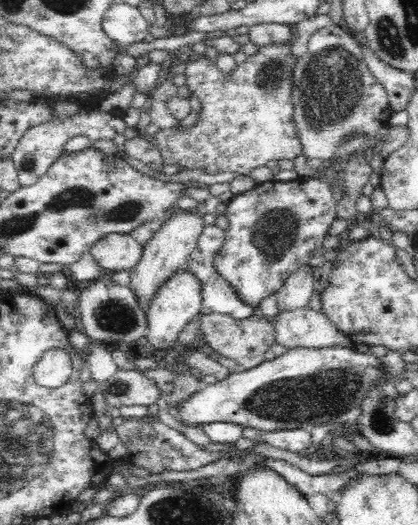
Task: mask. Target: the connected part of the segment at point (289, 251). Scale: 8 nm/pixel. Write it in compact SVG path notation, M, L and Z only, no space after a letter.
M333 162L332 167L324 169L324 177L322 179L314 179L314 177L299 177L291 181L277 181L270 180L267 183L261 183L254 186L250 191L242 193L241 195L236 195L227 203L227 205L221 208L224 212L225 217L229 222L229 229L225 232L225 243L224 246L216 253L214 257L214 268L218 270L218 274L222 278L230 282L230 286L236 290L236 294L239 295L245 303L248 303L252 308L259 308L261 301L273 295L278 291L284 280L293 272L296 271L302 265L308 265L309 259L314 256L313 251L322 247L325 237L328 234L331 224L338 219L337 215L337 202L334 200L334 191L332 190L332 182L339 181L340 186L342 185L342 172L340 166Z

